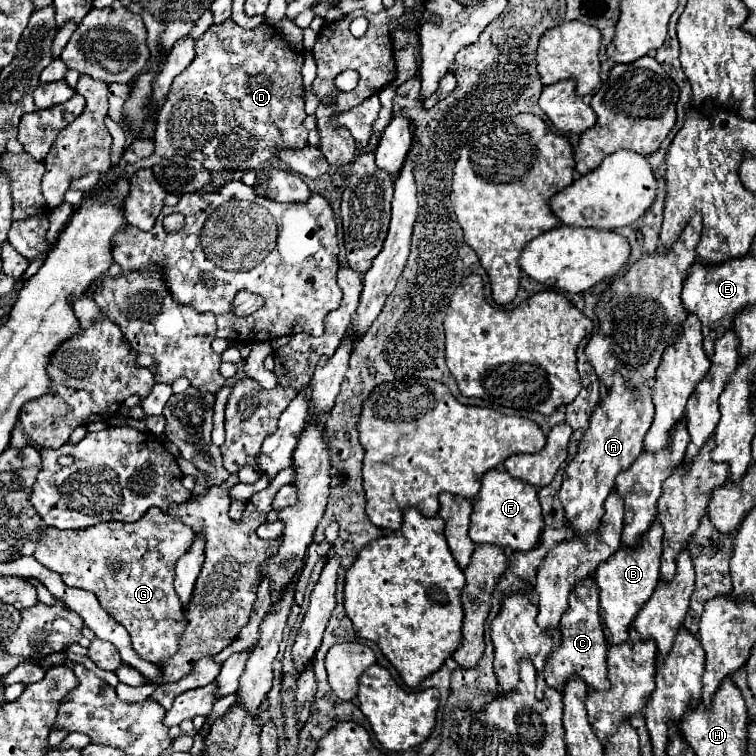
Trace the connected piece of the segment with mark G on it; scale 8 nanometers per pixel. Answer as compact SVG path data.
M152 507L142 519L134 523L108 521L82 531L60 531L54 527L44 527L36 537L34 559L42 563L46 569L56 571L68 587L92 591L98 597L100 605L106 609L106 613L122 627L126 627L134 651L150 663L160 663L178 651L178 639L180 633L184 631L184 609L180 605L180 599L176 597L172 583L174 583L174 565L190 549L192 541L194 541L192 527Z

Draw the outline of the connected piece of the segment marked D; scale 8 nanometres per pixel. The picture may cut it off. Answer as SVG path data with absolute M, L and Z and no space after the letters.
M228 19L220 25L212 25L200 39L196 39L194 51L194 61L174 79L166 103L158 113L154 137L156 149L150 157L140 159L136 163L138 167L152 167L160 159L182 155L198 159L208 171L258 171L274 157L274 149L300 149L308 145L308 131L302 125L306 111L298 97L302 87L300 69L304 55L292 49L276 29L264 23L248 31Z

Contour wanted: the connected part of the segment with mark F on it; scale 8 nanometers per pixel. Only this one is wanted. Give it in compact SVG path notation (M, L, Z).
M504 469L486 471L480 483L480 493L472 499L474 509L470 515L468 537L472 537L474 543L492 543L510 551L534 549L540 541L540 533L544 527L536 489L512 477Z

